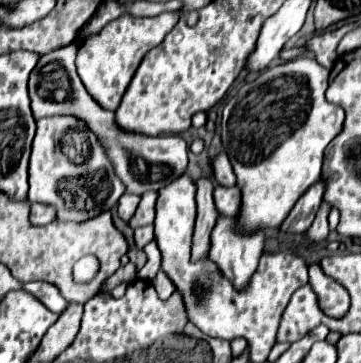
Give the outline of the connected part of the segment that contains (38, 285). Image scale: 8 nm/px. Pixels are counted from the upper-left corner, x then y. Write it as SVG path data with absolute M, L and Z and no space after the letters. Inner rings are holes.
M48 281L26 283L24 289L26 289L28 293L34 293L34 295L44 303L44 305L48 305L50 311L54 311L54 313L58 313L58 315L64 313L66 307L70 305L70 303L62 297L62 293L58 291L58 287L52 285L52 283L48 283Z

